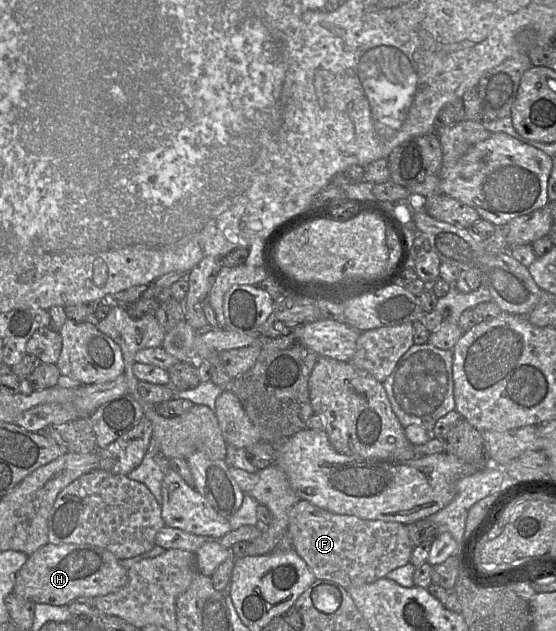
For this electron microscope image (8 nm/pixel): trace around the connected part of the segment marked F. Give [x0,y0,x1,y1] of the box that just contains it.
[288,500,414,589]

